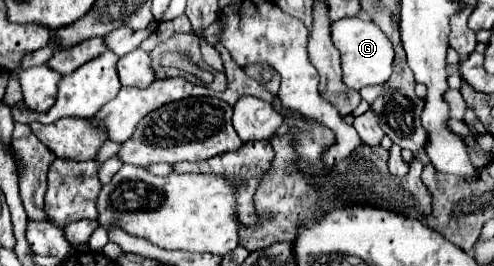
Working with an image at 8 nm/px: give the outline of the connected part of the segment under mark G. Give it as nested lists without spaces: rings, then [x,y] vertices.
[[[350,17],[334,21],[330,27],[332,43],[342,55],[342,81],[346,87],[360,91],[366,85],[382,85],[392,75],[392,61],[394,61],[394,49],[388,37],[382,33],[382,29],[368,19]]]

